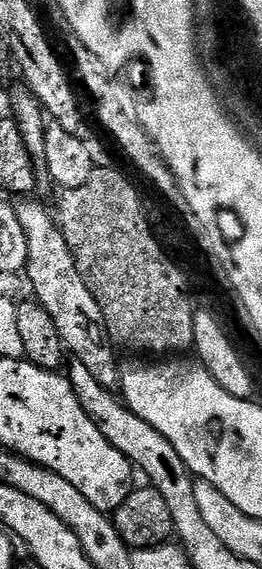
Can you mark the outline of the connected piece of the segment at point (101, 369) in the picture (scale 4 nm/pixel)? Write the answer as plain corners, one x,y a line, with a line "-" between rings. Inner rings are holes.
16,204
16,218
18,226
22,228
22,234
26,240
26,250
28,251
28,261
26,263
26,277
32,283
31,295
36,303
40,304
46,314
50,314
50,318
54,318
54,326
60,335
60,341
64,343
65,349
74,355
75,363
86,366
86,370
90,370
90,374
97,382
106,389
112,390
118,384
118,367
116,368
116,356
113,345
110,343
105,330
104,319
100,313
98,302
94,302
94,298
90,294
90,290
86,286
86,282
82,282
82,278
76,269
76,263
72,257
72,248
66,242
66,238
60,233
57,223
53,220
51,213
48,213
38,204

